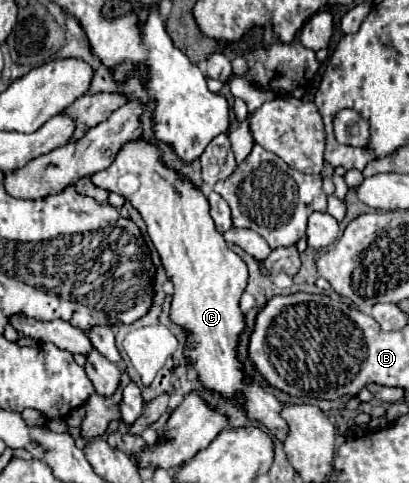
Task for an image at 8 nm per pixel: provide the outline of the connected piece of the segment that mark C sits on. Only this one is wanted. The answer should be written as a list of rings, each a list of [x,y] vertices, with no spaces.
[[[142,140],[124,144],[112,166],[96,172],[90,180],[98,188],[122,194],[146,222],[148,236],[162,260],[166,276],[174,284],[170,320],[188,332],[184,356],[196,370],[202,386],[222,398],[236,400],[248,420],[260,422],[284,442],[288,424],[280,416],[282,404],[258,380],[246,376],[238,358],[240,334],[246,328],[240,296],[248,282],[248,268],[238,254],[226,248],[222,234],[214,228],[206,196],[190,182],[178,180],[174,170],[162,166],[160,150]]]

